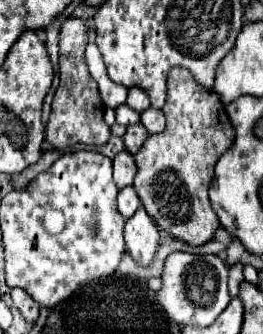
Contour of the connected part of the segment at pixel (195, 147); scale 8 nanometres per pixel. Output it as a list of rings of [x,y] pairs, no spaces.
[[[174,67],[168,73],[168,93],[162,111],[166,115],[166,129],[160,135],[150,135],[134,155],[138,165],[134,189],[142,207],[160,229],[188,245],[204,245],[220,227],[208,199],[214,165],[234,143],[236,131],[230,129],[230,119],[220,97],[196,83],[192,73],[182,67]]]

